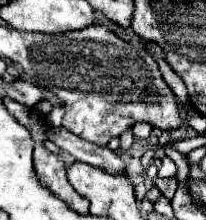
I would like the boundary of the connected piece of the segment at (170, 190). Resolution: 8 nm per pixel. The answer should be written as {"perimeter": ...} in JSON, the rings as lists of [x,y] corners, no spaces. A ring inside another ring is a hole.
{"perimeter":[[[176,176],[166,179],[158,178],[157,181],[153,183],[161,191],[162,195],[168,199],[173,198],[178,187],[178,180]]]}

